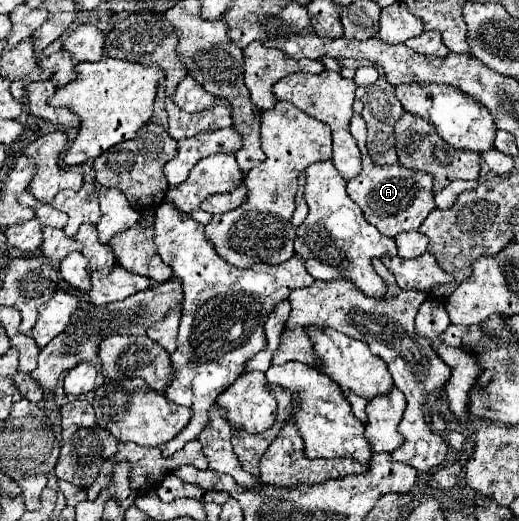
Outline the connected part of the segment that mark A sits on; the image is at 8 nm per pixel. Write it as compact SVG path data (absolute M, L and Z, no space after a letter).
M353 116L351 118L351 134L359 144L361 150L361 158L363 158L363 170L359 172L359 176L355 176L353 180L347 182L347 194L351 196L351 200L363 210L365 218L379 228L379 232L383 236L395 238L399 232L409 232L409 230L417 230L423 220L435 210L435 202L433 202L433 180L431 176L427 176L425 172L415 172L415 170L407 170L399 164L395 166L375 166L367 154L367 128L365 122L361 120L361 116Z

